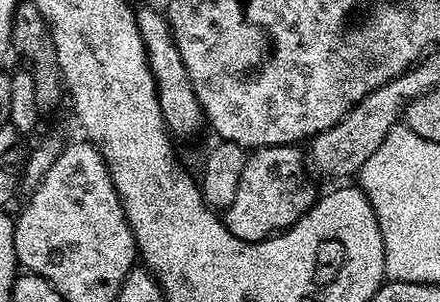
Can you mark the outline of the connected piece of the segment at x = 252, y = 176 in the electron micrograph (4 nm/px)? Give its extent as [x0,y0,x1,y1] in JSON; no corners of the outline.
[224,145,316,242]

